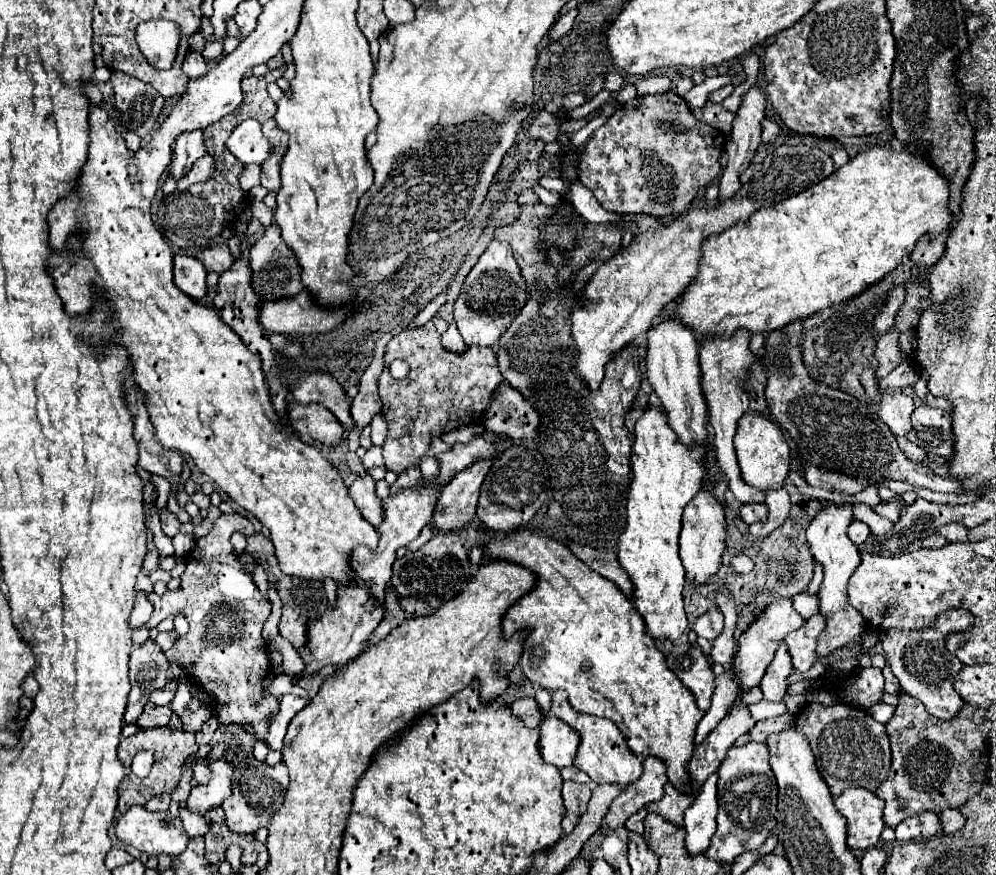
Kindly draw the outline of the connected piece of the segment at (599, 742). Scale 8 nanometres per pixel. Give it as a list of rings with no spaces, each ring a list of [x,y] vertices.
[[[554,691],[552,693],[552,707],[550,707],[550,715],[562,719],[564,723],[568,723],[572,729],[576,729],[580,733],[580,747],[578,747],[578,755],[574,759],[574,767],[588,773],[588,777],[594,783],[620,783],[620,785],[630,785],[634,783],[640,775],[642,775],[642,763],[640,759],[630,751],[630,747],[624,741],[624,735],[620,733],[620,729],[604,717],[594,717],[594,715],[586,715],[586,713],[578,713],[570,707],[566,693],[564,691]]]

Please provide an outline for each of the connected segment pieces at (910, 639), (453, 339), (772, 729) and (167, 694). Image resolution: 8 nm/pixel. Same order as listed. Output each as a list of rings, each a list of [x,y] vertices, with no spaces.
[[[948,609],[948,611],[942,611],[928,627],[922,627],[916,631],[888,629],[880,635],[882,649],[886,653],[886,659],[892,667],[894,677],[900,681],[902,691],[922,701],[930,715],[944,721],[952,719],[964,705],[962,697],[952,687],[954,675],[958,675],[958,671],[962,669],[962,663],[946,649],[946,635],[968,630],[972,624],[973,616],[970,611]]]
[[[454,323],[448,325],[448,331],[442,335],[442,345],[450,351],[464,351],[466,349],[466,343],[462,341],[458,327],[454,327]]]
[[[786,711],[784,715],[776,717],[776,719],[764,719],[764,721],[758,721],[756,727],[752,727],[750,737],[752,737],[752,741],[766,741],[772,733],[784,731],[790,723],[794,723],[794,713]]]
[[[168,683],[166,687],[152,691],[150,693],[150,701],[156,703],[156,705],[170,705],[170,701],[174,697],[174,691],[176,691],[176,685],[174,683]]]

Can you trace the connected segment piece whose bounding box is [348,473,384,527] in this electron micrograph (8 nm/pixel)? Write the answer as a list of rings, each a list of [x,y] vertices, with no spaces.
[[[362,473],[348,489],[350,497],[354,499],[356,507],[364,515],[366,521],[370,521],[374,527],[382,523],[384,517],[384,507],[382,507],[382,497],[376,495],[376,481],[368,475]]]

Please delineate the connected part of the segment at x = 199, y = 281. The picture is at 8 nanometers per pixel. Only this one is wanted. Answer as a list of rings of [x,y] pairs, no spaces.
[[[188,255],[174,257],[174,283],[180,291],[194,299],[202,299],[208,293],[206,269],[196,257]]]

